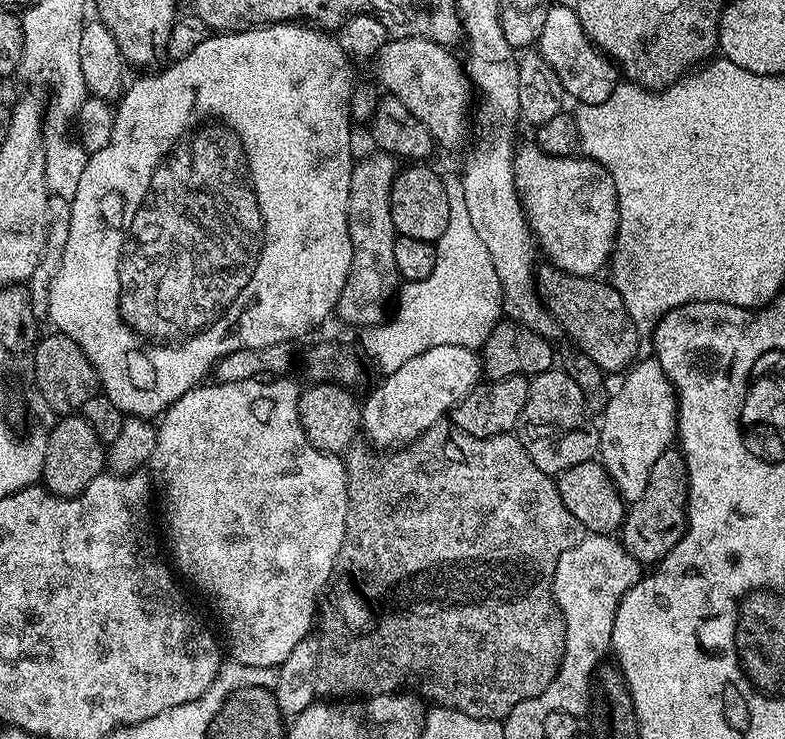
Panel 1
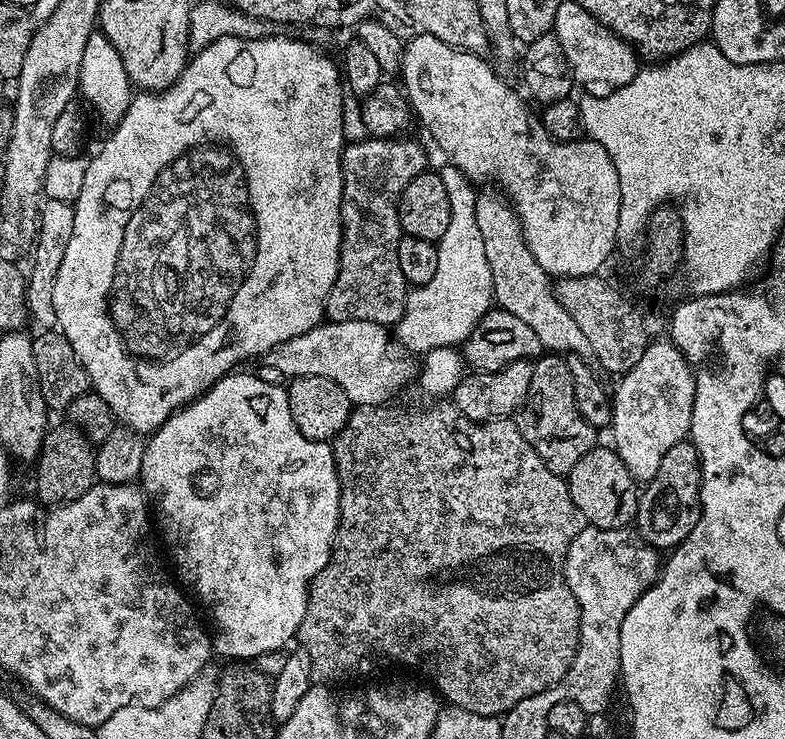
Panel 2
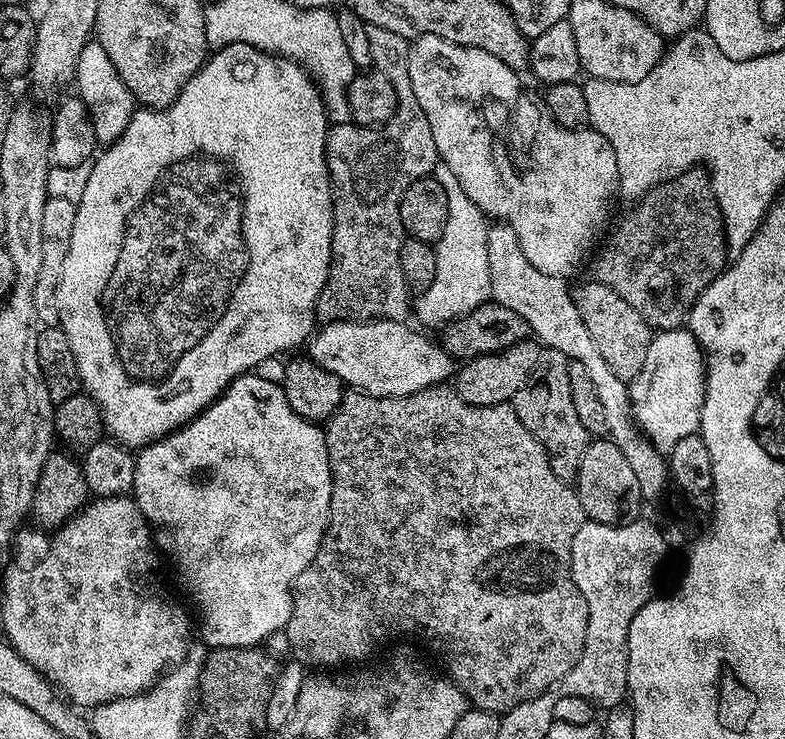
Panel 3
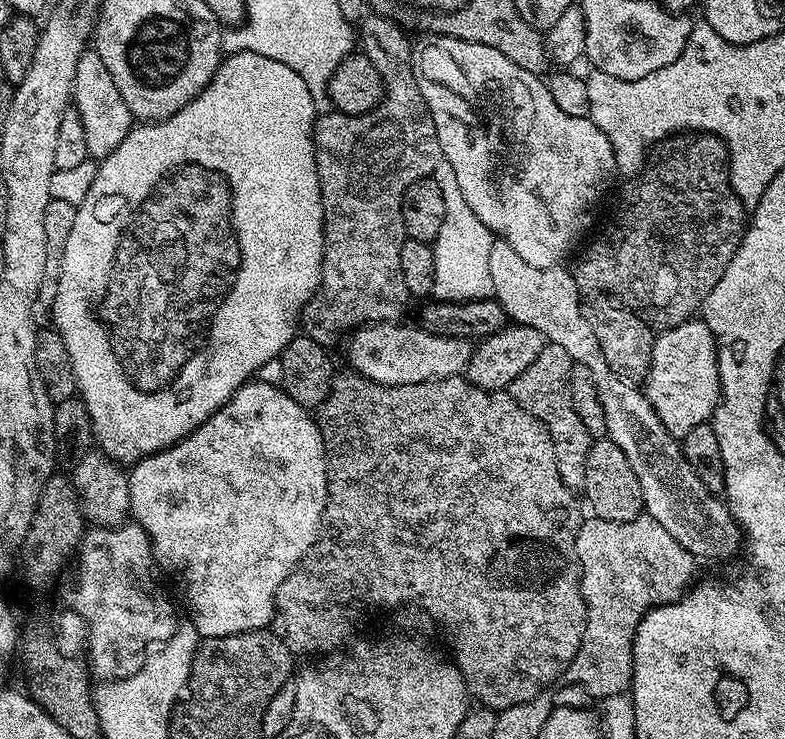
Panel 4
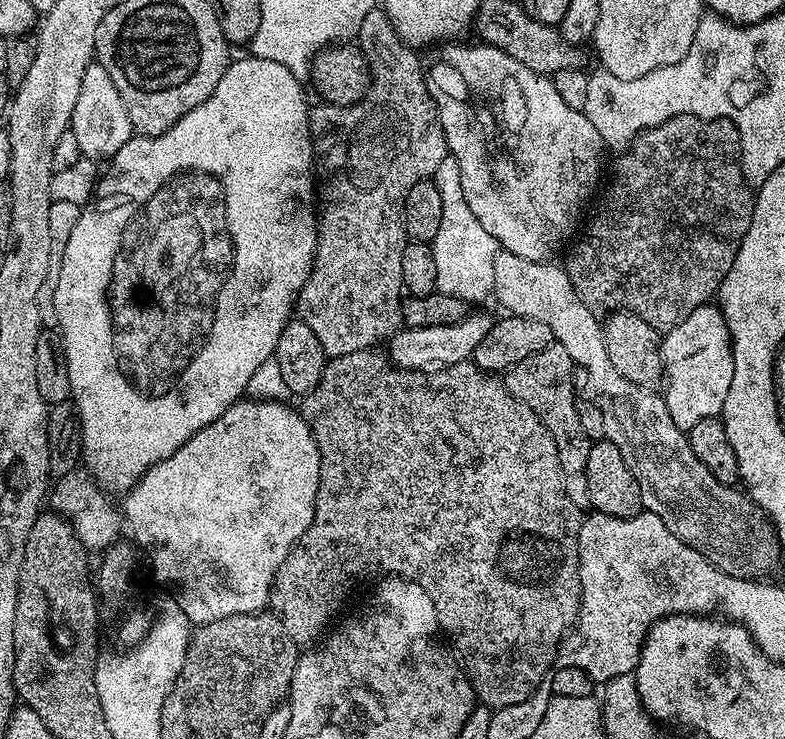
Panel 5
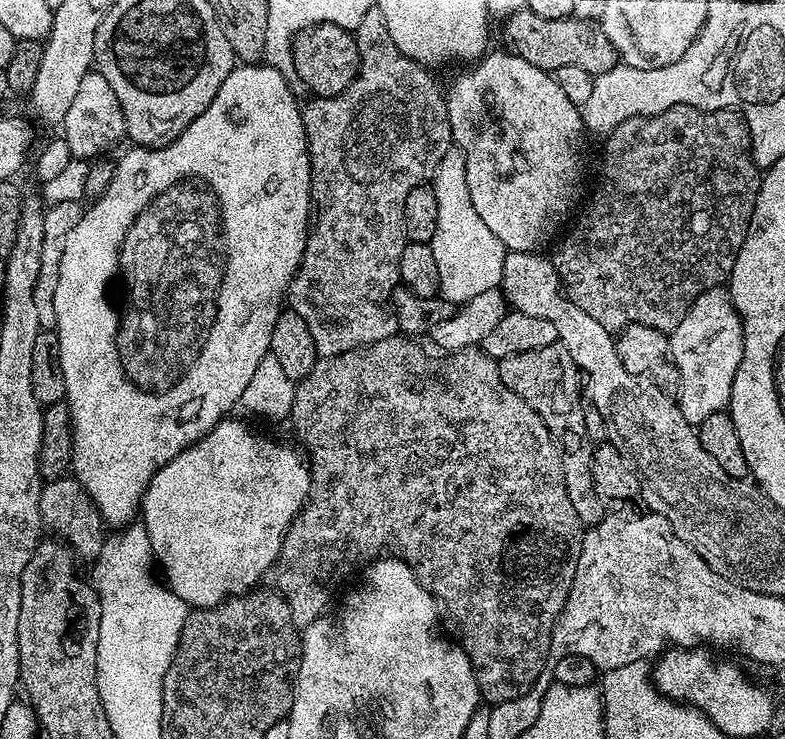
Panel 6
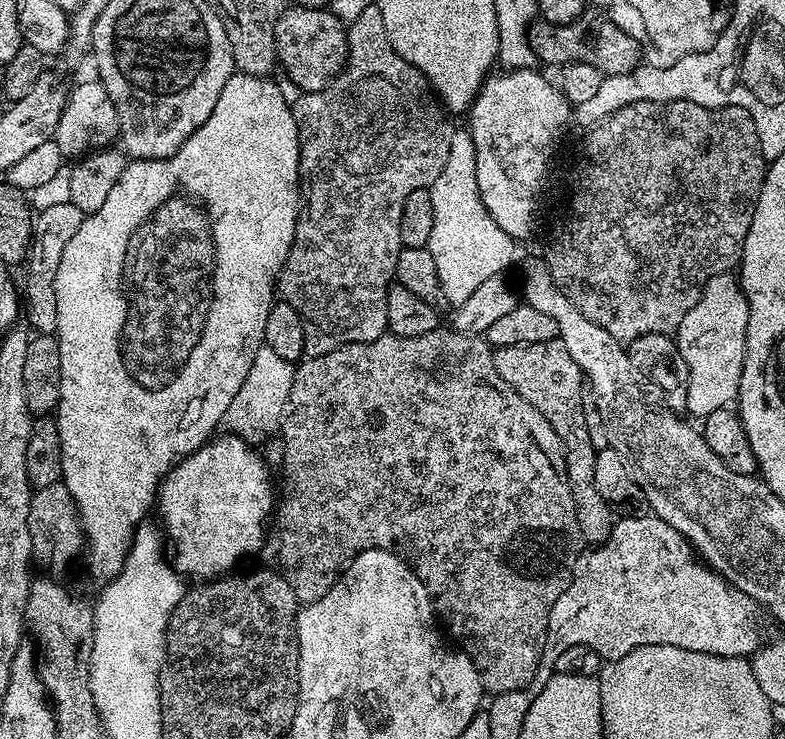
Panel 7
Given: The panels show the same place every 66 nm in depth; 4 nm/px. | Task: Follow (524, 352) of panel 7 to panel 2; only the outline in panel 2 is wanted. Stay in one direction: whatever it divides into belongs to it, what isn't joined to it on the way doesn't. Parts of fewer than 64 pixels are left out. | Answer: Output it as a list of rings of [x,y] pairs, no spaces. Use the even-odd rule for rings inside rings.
[[[544,354],[535,361],[532,369],[532,377],[530,378],[530,390],[528,391],[528,397],[526,402],[518,409],[518,423],[520,426],[520,432],[526,438],[526,442],[530,442],[530,446],[534,446],[534,450],[538,454],[538,458],[542,458],[542,462],[546,462],[546,466],[552,471],[557,472],[562,477],[567,477],[570,470],[574,470],[574,466],[578,463],[582,454],[586,454],[591,448],[597,447],[598,436],[597,429],[590,426],[590,422],[586,422],[586,418],[582,418],[582,414],[578,414],[578,402],[574,402],[574,378],[570,378],[570,366],[567,359],[560,354]]]

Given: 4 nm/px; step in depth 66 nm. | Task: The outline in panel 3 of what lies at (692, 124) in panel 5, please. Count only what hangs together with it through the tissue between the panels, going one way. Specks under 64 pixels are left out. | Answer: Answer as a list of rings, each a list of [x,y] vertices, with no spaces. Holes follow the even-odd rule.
[[[689,170],[677,176],[675,180],[665,183],[662,190],[653,191],[643,197],[637,203],[640,205],[637,206],[636,213],[625,218],[625,228],[618,229],[612,237],[609,235],[608,245],[606,240],[599,249],[600,257],[599,252],[595,257],[595,279],[610,286],[622,299],[630,302],[630,306],[634,306],[634,310],[638,310],[638,314],[642,314],[642,318],[654,330],[681,327],[687,321],[692,303],[726,266],[724,221],[719,208],[710,199],[705,177],[700,177],[698,173],[699,171]]]

